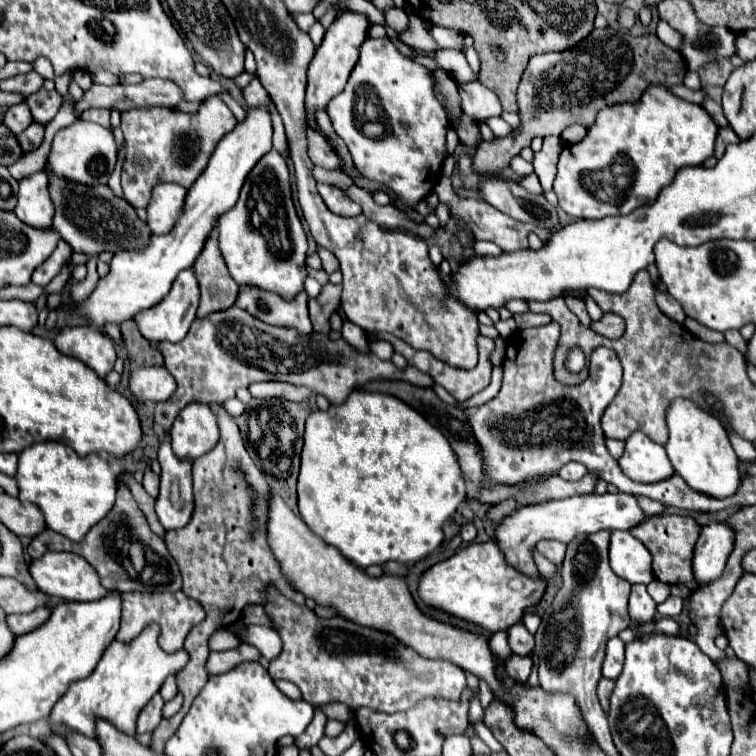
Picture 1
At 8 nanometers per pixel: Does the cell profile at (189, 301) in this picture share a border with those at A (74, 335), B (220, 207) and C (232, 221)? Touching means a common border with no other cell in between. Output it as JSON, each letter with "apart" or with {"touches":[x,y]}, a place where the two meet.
{"A":"apart","B":{"touches":[166,295]},"C":"apart"}

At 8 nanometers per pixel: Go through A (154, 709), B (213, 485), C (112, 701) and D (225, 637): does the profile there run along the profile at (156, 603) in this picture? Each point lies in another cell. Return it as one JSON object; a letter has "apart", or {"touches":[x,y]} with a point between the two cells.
{"A":"apart","B":{"touches":[200,621]},"C":{"touches":[158,638]},"D":"apart"}

